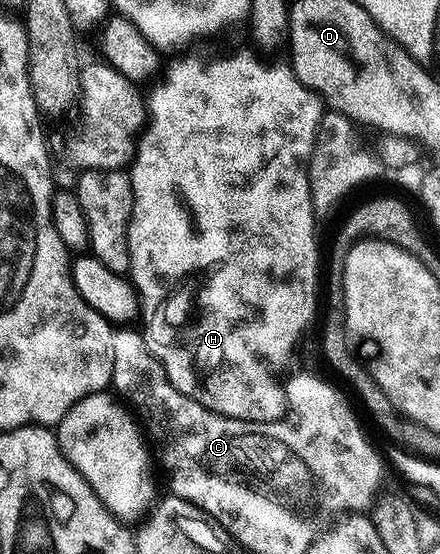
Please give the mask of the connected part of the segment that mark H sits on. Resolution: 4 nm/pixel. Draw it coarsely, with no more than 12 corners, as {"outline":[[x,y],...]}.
{"outline":[[179,59],[129,167],[149,353],[230,419],[321,291],[325,104]]}

